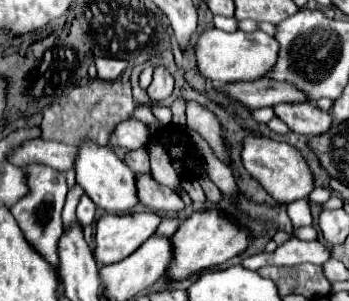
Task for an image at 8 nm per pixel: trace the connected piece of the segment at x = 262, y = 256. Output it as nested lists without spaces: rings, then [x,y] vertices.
[[[297,237],[287,239],[283,245],[279,245],[273,253],[259,253],[253,257],[247,257],[243,261],[243,267],[247,269],[261,269],[265,265],[301,265],[301,263],[313,263],[313,265],[325,265],[331,259],[331,251],[321,241],[301,241]]]

